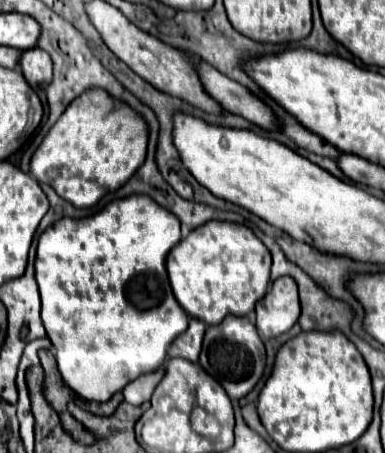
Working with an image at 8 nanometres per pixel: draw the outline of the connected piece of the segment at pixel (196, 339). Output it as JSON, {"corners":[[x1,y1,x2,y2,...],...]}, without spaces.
{"corners":[[191,319,189,329,171,343,167,355,169,357,183,357,183,359,187,359,191,363,197,363,199,353,201,353,203,331,205,331,205,323,199,321,199,319]]}

